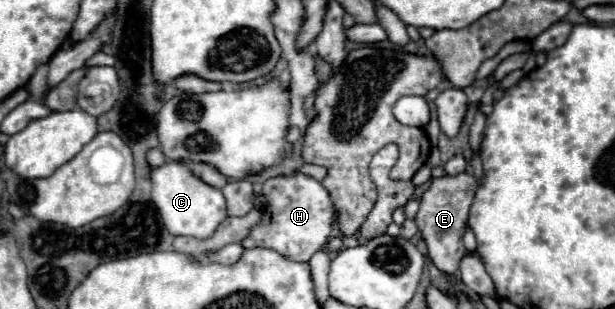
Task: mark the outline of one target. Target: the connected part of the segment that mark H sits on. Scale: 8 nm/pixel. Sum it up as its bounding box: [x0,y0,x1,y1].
[241,170,335,262]

